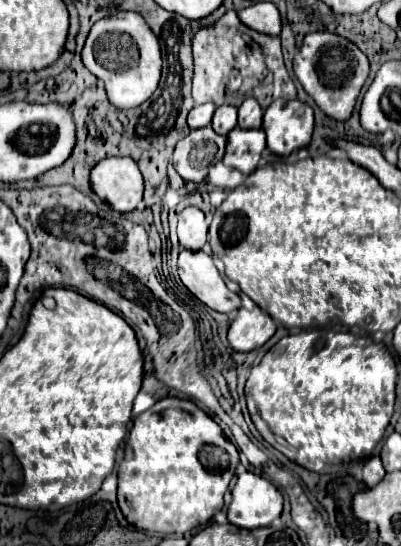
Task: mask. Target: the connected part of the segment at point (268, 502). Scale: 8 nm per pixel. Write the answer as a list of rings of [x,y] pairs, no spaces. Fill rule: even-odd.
[[[244,472],[232,488],[232,502],[226,514],[230,524],[246,530],[270,526],[282,514],[282,494],[266,478]]]

